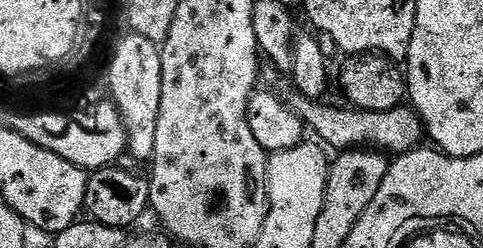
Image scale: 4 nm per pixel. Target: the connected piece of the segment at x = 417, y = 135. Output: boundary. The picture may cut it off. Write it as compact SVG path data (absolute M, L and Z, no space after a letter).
M275 68L265 69L262 78L269 87L274 88L275 94L302 119L305 127L311 133L313 130L317 134L313 135L325 147L331 148L333 151L343 152L357 148L367 148L381 151L388 156L399 156L417 149L423 143L420 141L425 141L424 123L421 122L420 115L407 105L386 112L370 112L369 110L357 110L355 108L339 110L336 106L327 106L329 104L327 101L315 102L310 100L310 96L302 96L302 92L298 92L298 88L293 86L291 81L282 76L281 71Z

